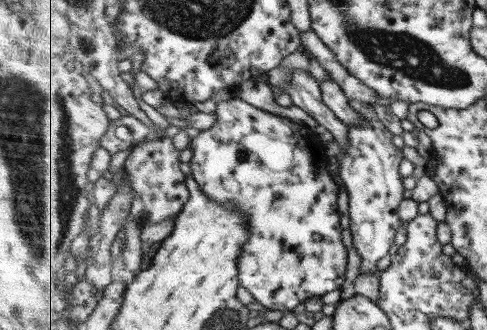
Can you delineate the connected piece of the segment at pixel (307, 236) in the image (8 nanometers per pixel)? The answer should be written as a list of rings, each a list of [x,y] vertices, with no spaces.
[[[230,97],[228,100],[218,102],[216,105],[216,122],[212,127],[200,131],[196,137],[190,141],[190,149],[192,150],[192,158],[190,159],[191,175],[202,186],[204,192],[212,198],[220,202],[220,204],[238,204],[238,208],[244,212],[246,216],[246,225],[250,239],[244,245],[244,251],[238,259],[238,268],[240,268],[240,285],[246,288],[258,303],[266,306],[270,310],[277,309],[294,309],[296,305],[304,303],[306,299],[312,297],[322,297],[325,293],[342,289],[346,275],[346,263],[348,263],[348,249],[342,241],[342,223],[340,223],[340,211],[338,211],[338,197],[340,197],[340,186],[328,172],[328,157],[323,153],[324,147],[320,146],[317,136],[313,134],[310,127],[298,121],[291,121],[285,117],[274,115],[258,109],[246,101],[242,101],[239,97]]]

